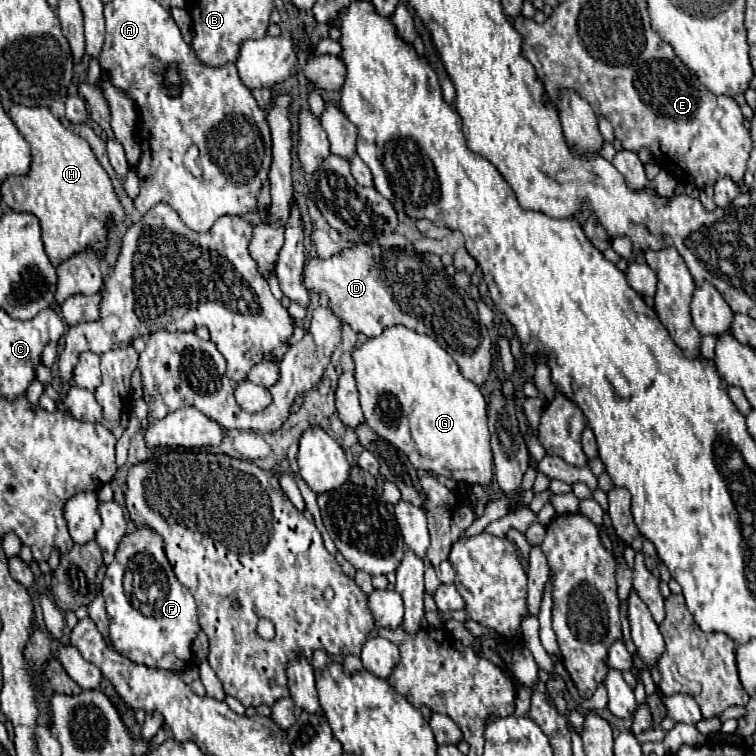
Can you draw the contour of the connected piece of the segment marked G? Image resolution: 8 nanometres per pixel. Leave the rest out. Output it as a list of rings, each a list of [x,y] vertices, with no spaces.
[[[395,324],[383,330],[381,336],[367,338],[355,346],[355,382],[365,414],[365,424],[381,438],[397,446],[417,470],[431,470],[435,474],[451,472],[449,478],[469,484],[489,484],[493,478],[493,458],[489,448],[487,428],[487,404],[481,390],[465,380],[457,362],[427,334],[419,334],[403,324]]]

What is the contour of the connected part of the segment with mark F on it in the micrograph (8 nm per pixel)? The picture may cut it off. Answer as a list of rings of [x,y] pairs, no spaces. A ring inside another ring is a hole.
[[[139,528],[121,540],[115,552],[115,560],[107,566],[103,578],[103,598],[109,614],[109,640],[119,654],[127,656],[137,664],[173,670],[173,672],[179,672],[187,664],[191,664],[193,658],[191,644],[201,630],[197,622],[197,606],[193,594],[177,580],[165,556],[161,536],[157,536],[151,528]]]

